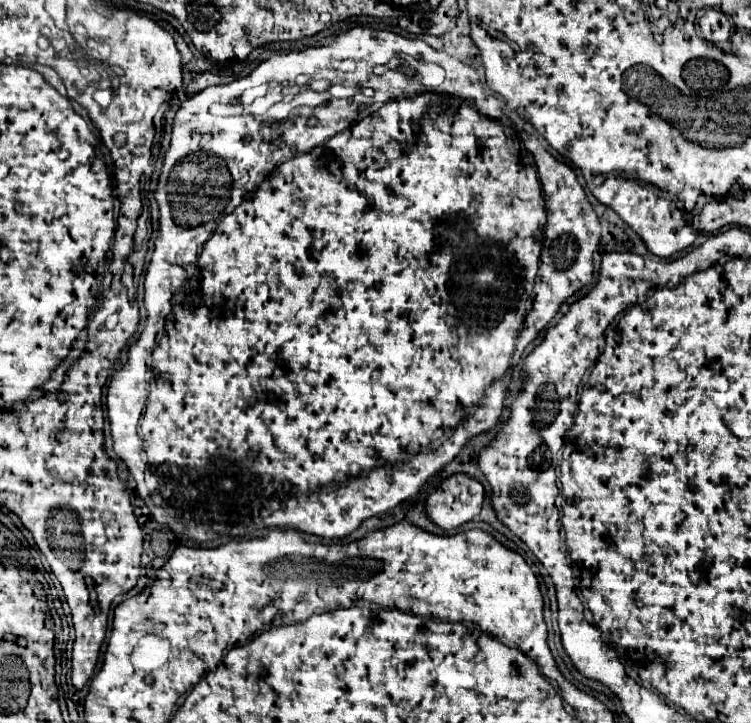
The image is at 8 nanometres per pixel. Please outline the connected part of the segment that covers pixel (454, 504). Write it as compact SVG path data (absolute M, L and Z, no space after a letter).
M455 473L439 485L439 489L429 495L425 511L441 527L459 527L481 513L485 501L483 485L465 473Z

